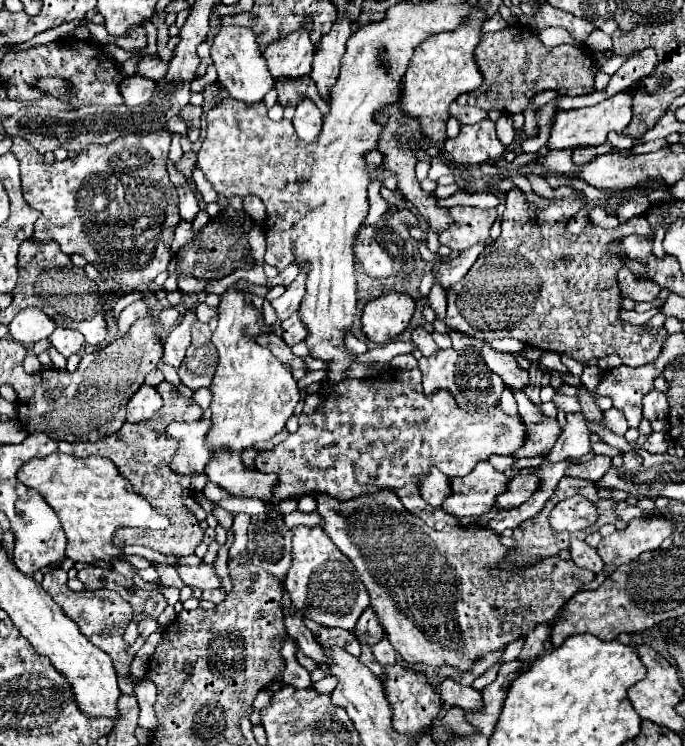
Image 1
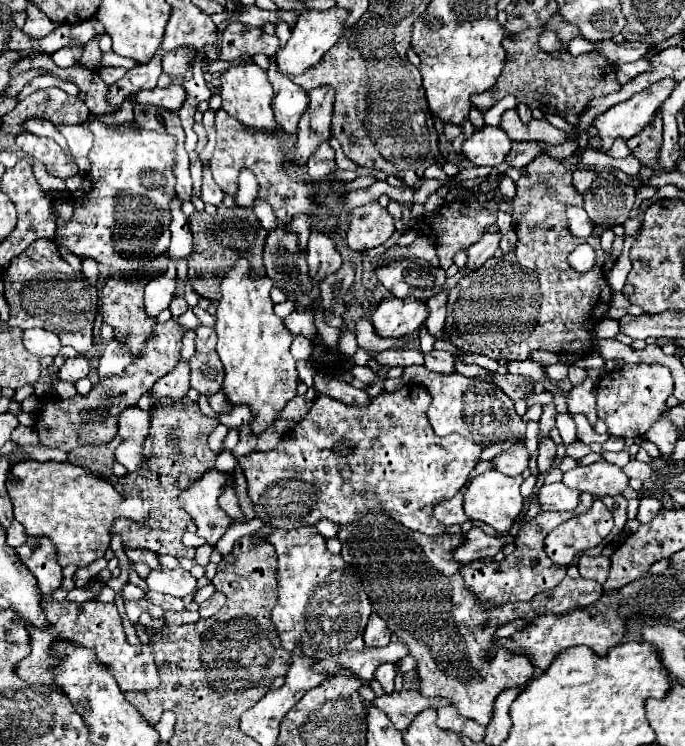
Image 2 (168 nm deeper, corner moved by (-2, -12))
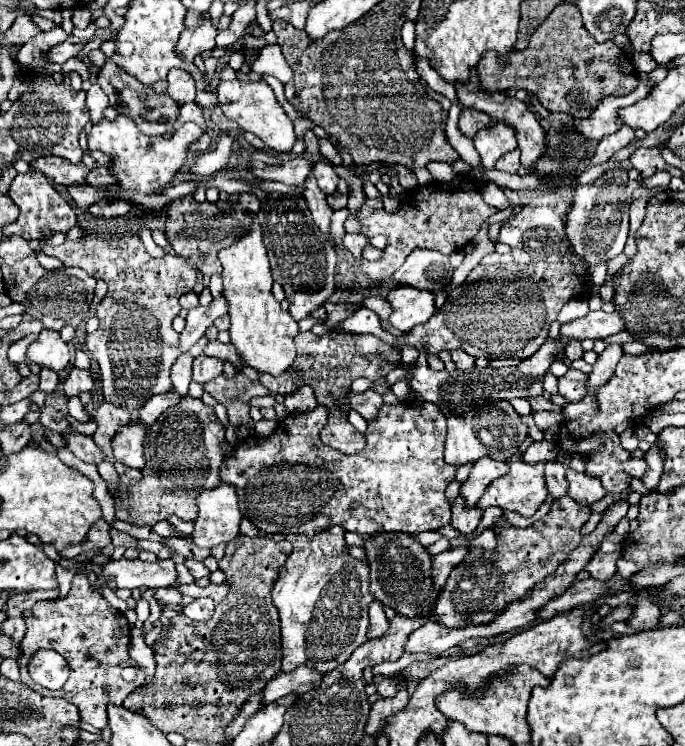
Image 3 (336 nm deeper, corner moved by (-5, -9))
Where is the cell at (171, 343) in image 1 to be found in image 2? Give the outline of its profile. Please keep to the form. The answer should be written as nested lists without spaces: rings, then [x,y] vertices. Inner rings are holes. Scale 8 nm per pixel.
[[[179,362],[175,370],[163,376],[155,388],[151,390],[151,410],[163,400],[181,400],[187,396],[189,390],[189,366],[187,362]]]

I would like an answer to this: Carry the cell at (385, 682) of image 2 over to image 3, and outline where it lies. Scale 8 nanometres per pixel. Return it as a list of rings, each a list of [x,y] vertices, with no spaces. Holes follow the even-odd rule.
[[[376,677],[376,693],[380,697],[394,697],[400,689],[398,677]]]

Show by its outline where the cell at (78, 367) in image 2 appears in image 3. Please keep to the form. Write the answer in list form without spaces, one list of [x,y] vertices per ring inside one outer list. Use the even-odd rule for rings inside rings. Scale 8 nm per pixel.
[[[72,367],[62,381],[62,389],[68,397],[70,395],[80,395],[82,391],[90,391],[92,387],[94,387],[92,373],[86,371],[86,369],[78,369],[78,367]]]

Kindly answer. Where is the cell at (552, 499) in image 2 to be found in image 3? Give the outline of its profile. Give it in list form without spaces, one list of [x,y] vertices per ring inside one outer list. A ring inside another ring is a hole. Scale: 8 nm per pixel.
[[[560,452],[557,460],[566,468],[566,479],[568,481],[566,495],[572,497],[578,505],[592,505],[594,501],[598,501],[606,495],[606,491],[600,485],[600,479],[586,475],[586,473],[576,473],[569,466],[569,453]]]

